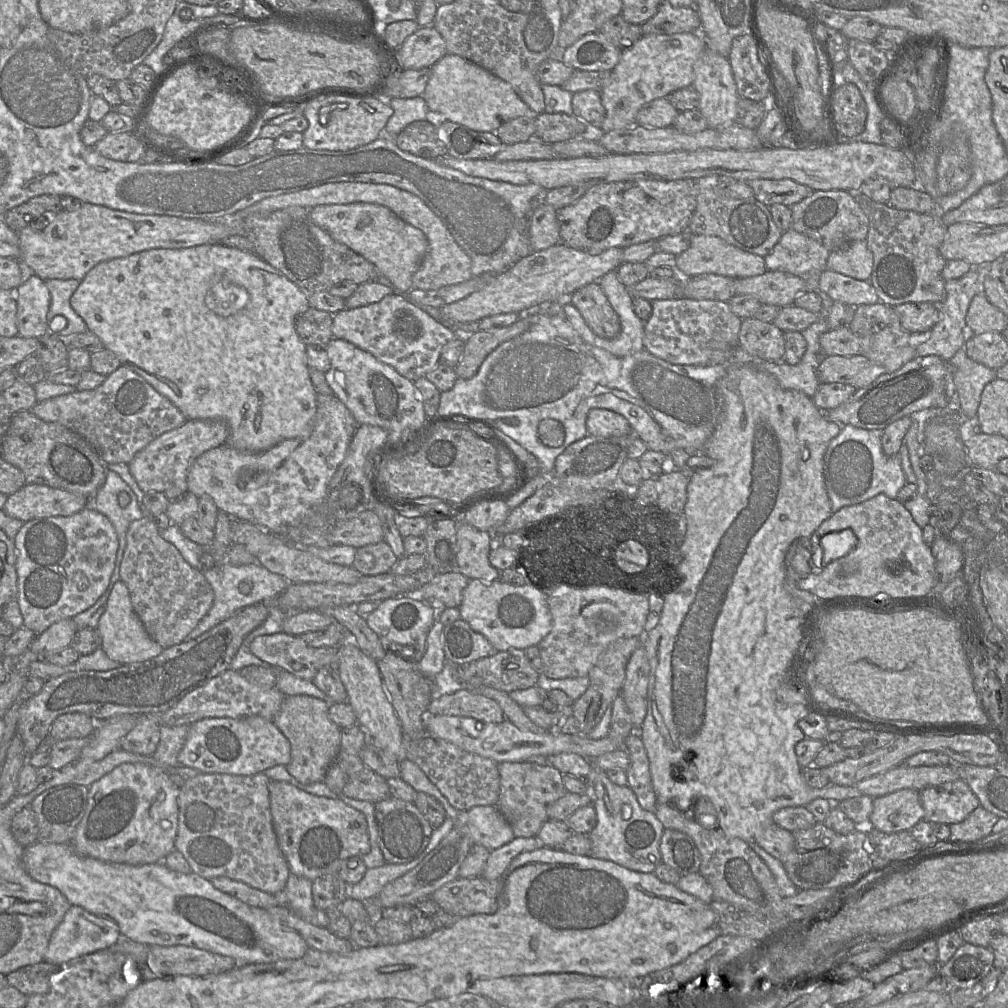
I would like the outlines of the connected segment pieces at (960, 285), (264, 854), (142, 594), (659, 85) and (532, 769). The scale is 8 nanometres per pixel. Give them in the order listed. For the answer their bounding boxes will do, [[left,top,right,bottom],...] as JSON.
[[916,256,1004,361],[175,772,291,895],[120,517,214,649],[582,32,706,139],[496,762,566,837]]

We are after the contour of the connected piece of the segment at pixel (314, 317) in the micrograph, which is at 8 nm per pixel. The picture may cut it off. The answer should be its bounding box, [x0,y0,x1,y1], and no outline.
[296,308,333,346]

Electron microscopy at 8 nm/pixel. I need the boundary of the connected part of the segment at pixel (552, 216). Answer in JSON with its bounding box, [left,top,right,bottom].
[529,202,560,252]

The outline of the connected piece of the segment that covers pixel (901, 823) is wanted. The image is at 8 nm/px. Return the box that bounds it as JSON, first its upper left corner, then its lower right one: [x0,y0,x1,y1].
[868,789,925,833]

